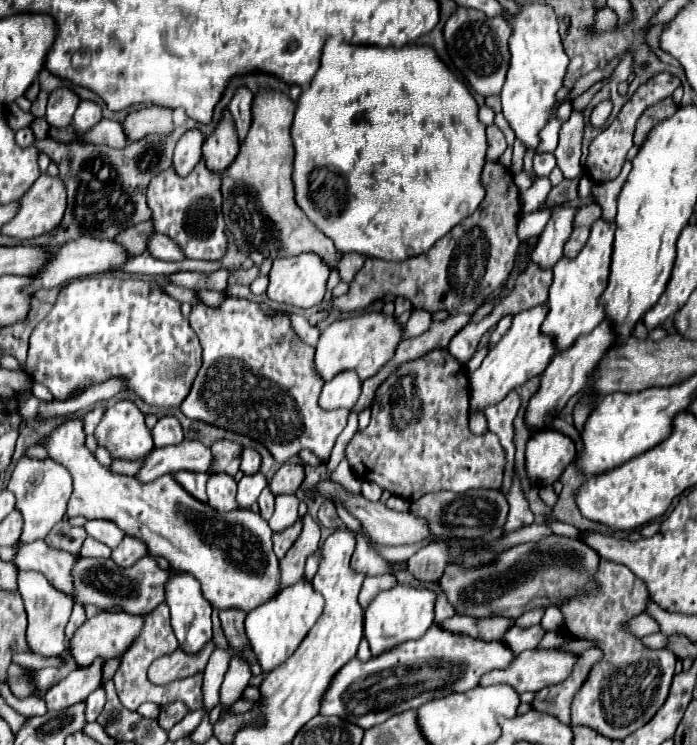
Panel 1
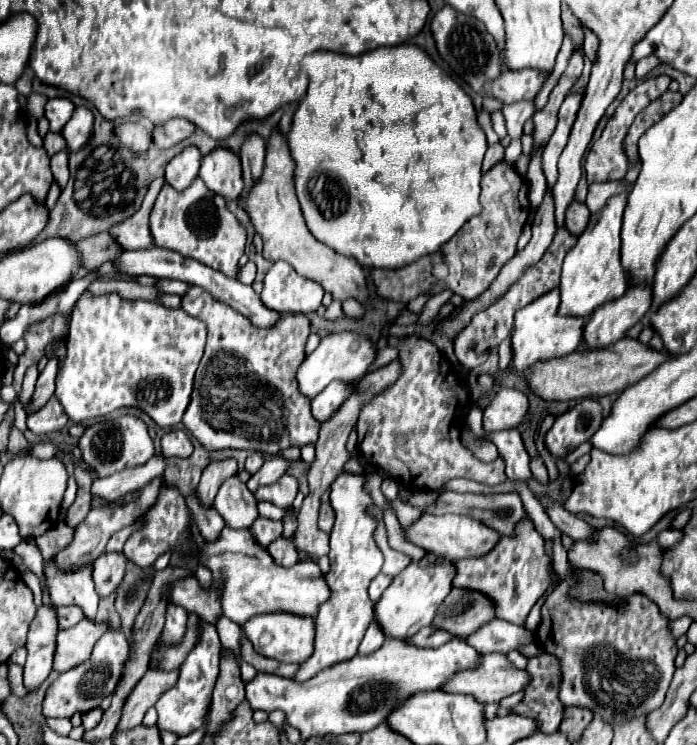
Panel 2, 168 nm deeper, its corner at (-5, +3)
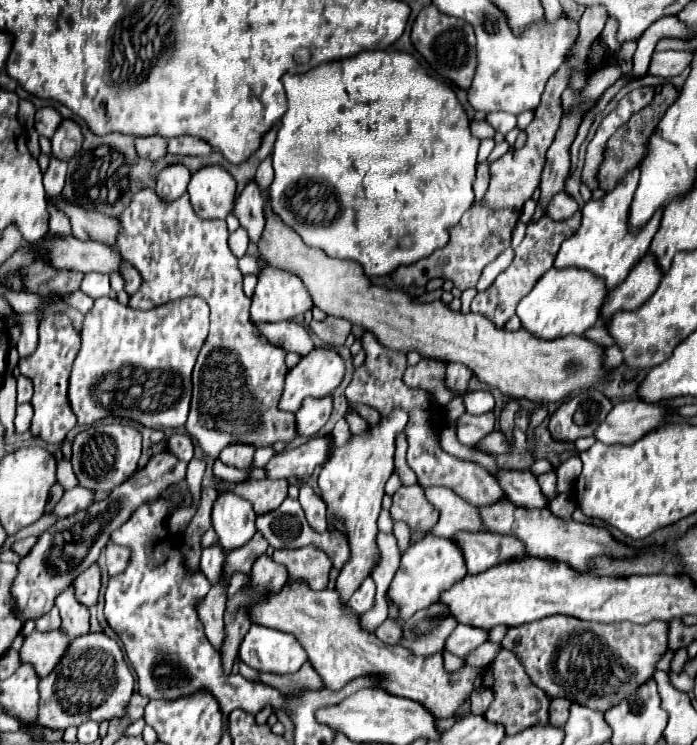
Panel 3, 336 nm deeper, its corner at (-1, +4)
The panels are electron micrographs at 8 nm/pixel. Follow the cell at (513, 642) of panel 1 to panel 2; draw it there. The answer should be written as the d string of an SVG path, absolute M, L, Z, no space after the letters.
M493 619L491 623L485 623L475 633L465 637L465 641L471 647L475 647L475 651L485 655L485 653L507 653L523 643L533 643L535 637L531 631L523 627L515 627L513 623Z

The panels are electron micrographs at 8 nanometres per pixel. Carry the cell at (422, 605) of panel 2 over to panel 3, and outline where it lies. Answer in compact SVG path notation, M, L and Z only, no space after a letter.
M427 536L425 540L411 544L403 554L401 566L387 590L389 600L397 606L397 620L407 622L415 612L437 602L445 590L449 590L459 578L463 578L463 574L467 574L465 560L453 540Z

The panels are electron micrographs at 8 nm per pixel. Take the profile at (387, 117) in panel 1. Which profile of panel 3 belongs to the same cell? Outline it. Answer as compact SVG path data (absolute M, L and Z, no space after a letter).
M391 48L323 62L305 74L287 72L283 74L283 86L289 98L289 110L281 118L281 128L275 140L275 150L273 150L275 180L271 184L271 198L275 214L279 214L283 222L287 222L287 226L297 230L297 234L303 238L307 246L321 248L331 258L355 260L363 266L367 276L385 276L391 274L401 264L409 266L421 258L427 258L427 254L431 254L437 248L443 248L449 242L449 228L455 226L475 202L473 180L475 180L477 150L481 140L473 138L469 130L469 118L461 102L457 100L453 88L447 82L429 76L413 54Z

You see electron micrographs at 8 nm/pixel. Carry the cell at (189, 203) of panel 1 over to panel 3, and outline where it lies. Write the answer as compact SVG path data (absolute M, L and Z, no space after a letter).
M153 188L139 190L139 194L135 194L127 210L123 210L119 220L121 220L121 234L117 242L119 252L143 276L141 290L135 292L129 302L133 308L149 310L159 304L187 296L203 298L211 308L211 334L207 336L193 368L193 398L185 422L187 432L199 442L203 454L219 458L221 450L231 444L251 444L255 448L265 448L275 442L291 442L293 438L297 438L295 414L279 408L279 400L283 394L283 380L289 372L285 364L287 352L267 342L267 338L263 338L259 330L255 330L255 324L249 320L251 298L243 294L243 274L237 268L239 258L231 252L227 244L229 230L225 220L199 218L191 206L189 194L183 194L173 202L165 202L157 196Z

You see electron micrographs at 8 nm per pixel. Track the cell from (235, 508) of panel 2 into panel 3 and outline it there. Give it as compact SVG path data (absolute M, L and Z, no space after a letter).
M231 490L221 492L213 506L213 530L225 550L249 542L257 532L251 502L239 498Z

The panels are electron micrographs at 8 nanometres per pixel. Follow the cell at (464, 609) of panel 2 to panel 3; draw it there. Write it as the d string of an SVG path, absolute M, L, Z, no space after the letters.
M441 602L431 604L425 610L419 610L411 622L403 622L403 642L401 646L413 650L415 654L435 654L441 652L445 640L455 630L459 622L447 606Z

